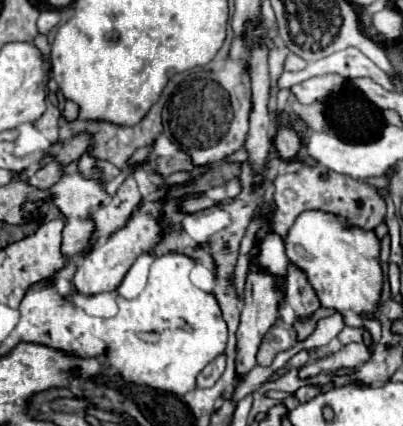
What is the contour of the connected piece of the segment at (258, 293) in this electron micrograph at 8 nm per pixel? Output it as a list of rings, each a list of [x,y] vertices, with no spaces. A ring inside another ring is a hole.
[[[249,266],[249,274],[247,274],[247,282],[245,282],[245,296],[243,296],[243,310],[241,310],[241,322],[237,328],[237,358],[235,358],[235,372],[239,372],[239,376],[245,376],[253,366],[255,366],[255,356],[259,350],[259,344],[263,340],[263,336],[267,334],[267,330],[275,324],[277,316],[279,316],[279,300],[283,298],[283,290],[281,290],[281,282],[277,282],[271,274],[259,270],[257,266]]]

